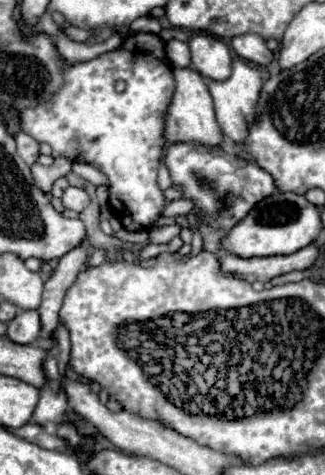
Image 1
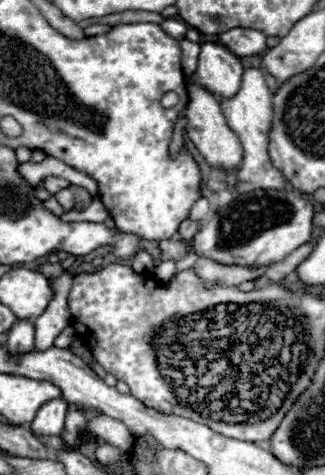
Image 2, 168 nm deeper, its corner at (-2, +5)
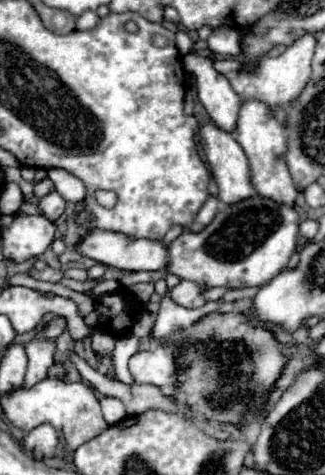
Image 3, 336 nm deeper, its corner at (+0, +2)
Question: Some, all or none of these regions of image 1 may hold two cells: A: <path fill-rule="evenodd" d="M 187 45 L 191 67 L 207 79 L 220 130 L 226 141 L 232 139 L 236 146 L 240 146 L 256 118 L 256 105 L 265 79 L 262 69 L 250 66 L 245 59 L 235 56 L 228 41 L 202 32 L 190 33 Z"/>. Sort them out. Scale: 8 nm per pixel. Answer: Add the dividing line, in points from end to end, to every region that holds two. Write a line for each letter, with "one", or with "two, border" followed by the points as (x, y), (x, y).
A: two, border (234, 55), (231, 59), (231, 70), (228, 76), (222, 80), (207, 79)

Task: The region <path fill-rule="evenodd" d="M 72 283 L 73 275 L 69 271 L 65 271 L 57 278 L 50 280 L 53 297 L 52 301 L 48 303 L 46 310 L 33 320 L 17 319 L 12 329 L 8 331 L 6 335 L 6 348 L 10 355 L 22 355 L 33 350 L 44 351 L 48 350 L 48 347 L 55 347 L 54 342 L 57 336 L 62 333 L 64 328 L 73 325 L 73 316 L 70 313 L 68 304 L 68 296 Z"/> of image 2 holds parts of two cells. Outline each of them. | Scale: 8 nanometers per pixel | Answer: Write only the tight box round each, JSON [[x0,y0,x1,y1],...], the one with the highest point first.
[[33,271,73,351],[6,319,35,355]]

